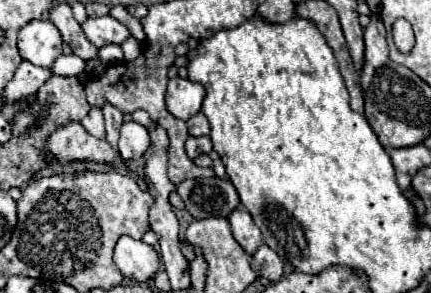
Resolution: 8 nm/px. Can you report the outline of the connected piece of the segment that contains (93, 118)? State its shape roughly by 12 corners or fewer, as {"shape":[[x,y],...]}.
{"shape":[[91,108],[81,120],[93,136],[105,136],[103,112]]}

